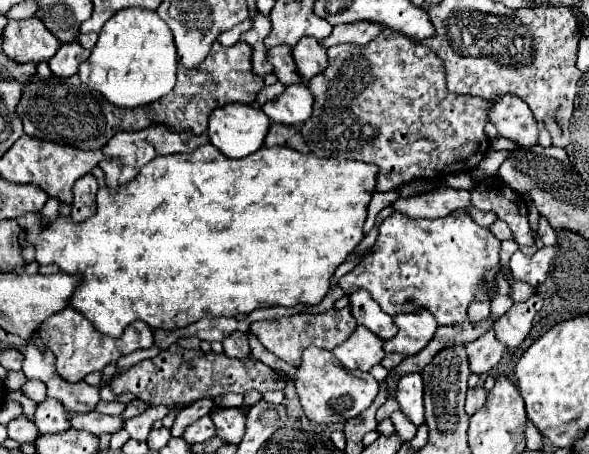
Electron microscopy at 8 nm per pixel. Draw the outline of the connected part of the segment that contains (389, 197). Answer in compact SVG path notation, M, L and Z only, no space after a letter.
M391 190L391 192L375 192L375 194L373 194L373 198L371 198L371 202L369 202L367 220L365 220L363 228L365 235L373 228L373 222L375 222L375 218L377 218L379 210L385 208L385 206L389 206L389 204L395 202L397 198L399 198L397 190Z

